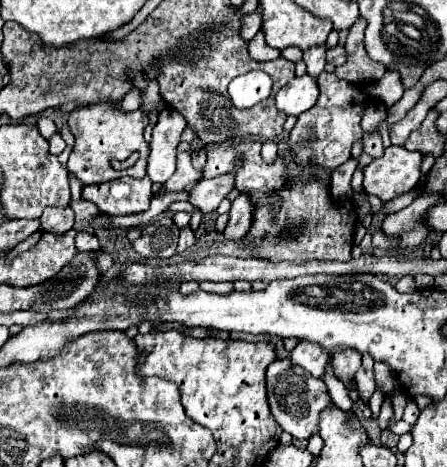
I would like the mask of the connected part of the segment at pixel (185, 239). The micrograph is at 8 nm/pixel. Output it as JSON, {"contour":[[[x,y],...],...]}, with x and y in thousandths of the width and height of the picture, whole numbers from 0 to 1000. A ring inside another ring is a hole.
{"contour":[[[427,482],[409,486],[405,490],[405,503],[400,503],[400,525],[396,525],[396,542],[409,542],[418,529],[427,529],[436,520],[436,499],[427,490]]]}

